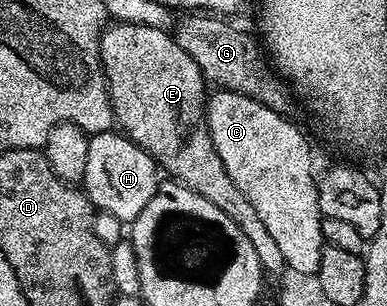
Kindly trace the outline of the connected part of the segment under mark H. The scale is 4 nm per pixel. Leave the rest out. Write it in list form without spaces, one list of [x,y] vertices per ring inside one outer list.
[[[121,131],[93,134],[88,140],[88,159],[85,160],[80,182],[86,198],[95,210],[103,209],[124,223],[132,223],[148,207],[148,199],[156,195],[160,184],[160,166],[150,154]]]

